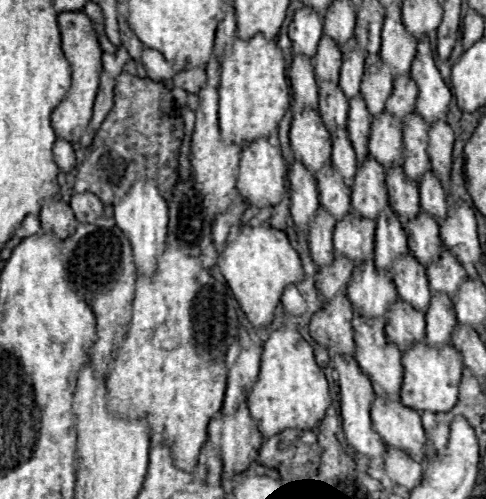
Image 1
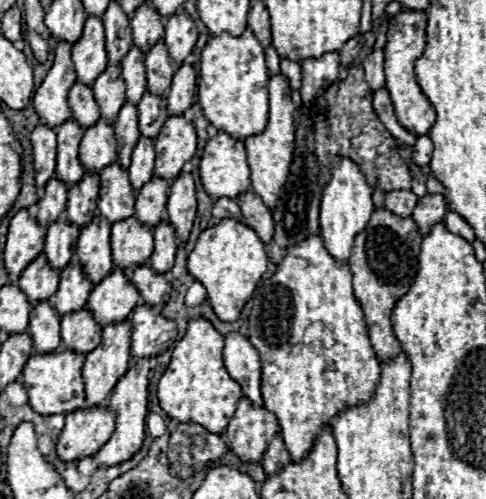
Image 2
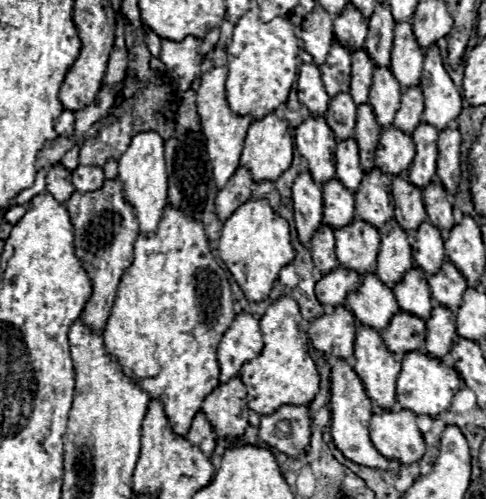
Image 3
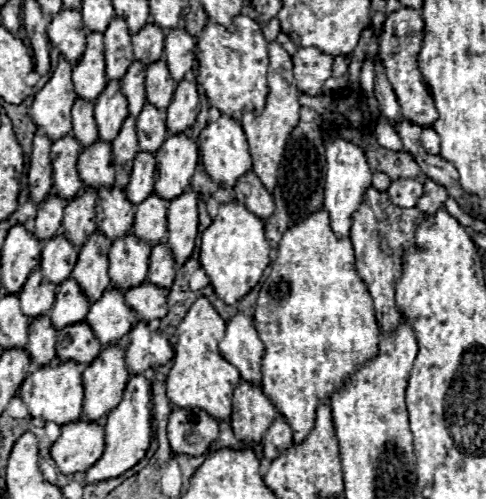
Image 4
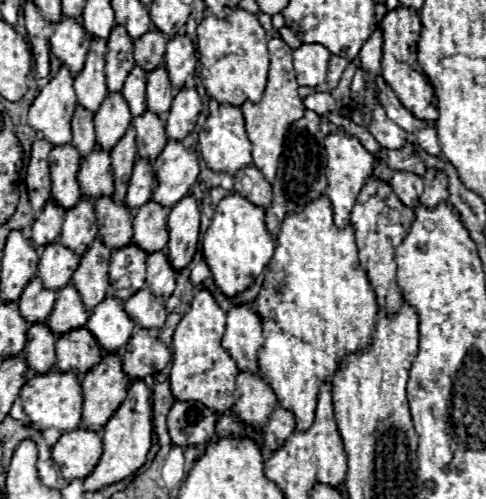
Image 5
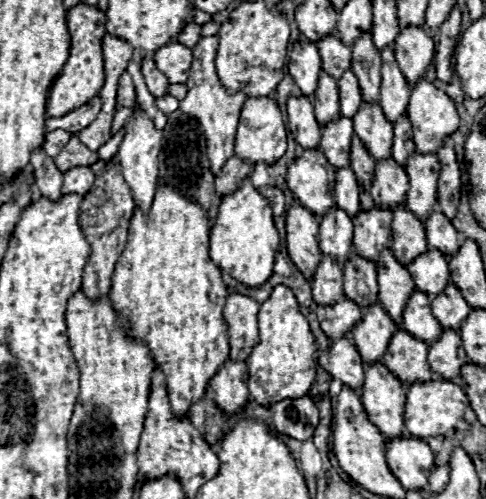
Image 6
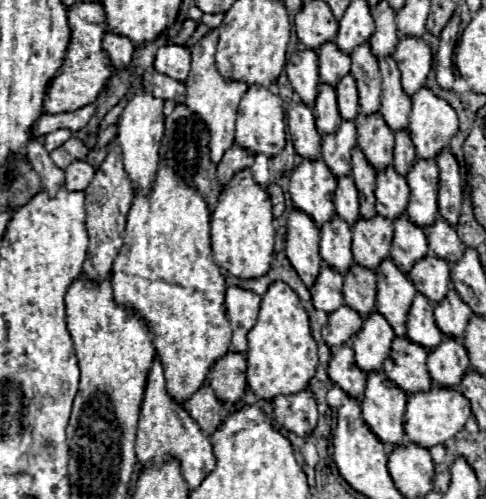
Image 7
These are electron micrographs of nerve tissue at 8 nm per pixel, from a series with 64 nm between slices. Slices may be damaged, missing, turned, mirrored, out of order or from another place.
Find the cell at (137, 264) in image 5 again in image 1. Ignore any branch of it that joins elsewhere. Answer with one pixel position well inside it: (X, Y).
(353, 235)

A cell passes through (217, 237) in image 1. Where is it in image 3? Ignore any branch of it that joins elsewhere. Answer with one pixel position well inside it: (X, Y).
(241, 184)

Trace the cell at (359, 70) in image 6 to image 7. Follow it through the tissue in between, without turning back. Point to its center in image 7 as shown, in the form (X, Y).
(364, 68)

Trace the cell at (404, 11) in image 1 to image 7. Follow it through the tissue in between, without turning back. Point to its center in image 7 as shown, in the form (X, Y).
(412, 56)

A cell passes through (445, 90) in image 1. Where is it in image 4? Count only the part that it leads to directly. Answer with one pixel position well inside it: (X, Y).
(51, 108)

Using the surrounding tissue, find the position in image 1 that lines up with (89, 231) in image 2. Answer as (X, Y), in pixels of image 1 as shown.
(396, 231)

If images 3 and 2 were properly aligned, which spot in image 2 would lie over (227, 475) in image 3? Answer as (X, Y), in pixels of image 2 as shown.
(249, 487)

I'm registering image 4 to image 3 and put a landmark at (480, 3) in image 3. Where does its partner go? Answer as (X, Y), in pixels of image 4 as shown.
(18, 4)

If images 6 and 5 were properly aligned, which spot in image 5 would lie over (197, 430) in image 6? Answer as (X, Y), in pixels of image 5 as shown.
(288, 430)

